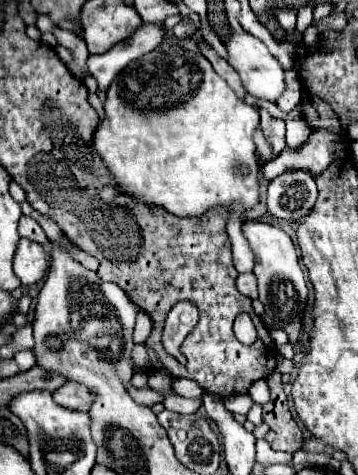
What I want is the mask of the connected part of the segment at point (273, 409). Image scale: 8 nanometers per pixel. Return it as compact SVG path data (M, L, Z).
M280 372L270 374L270 394L272 394L270 402L264 404L264 422L270 426L270 430L276 432L276 440L272 442L272 448L292 454L302 448L304 440L302 440L300 426L290 414Z

